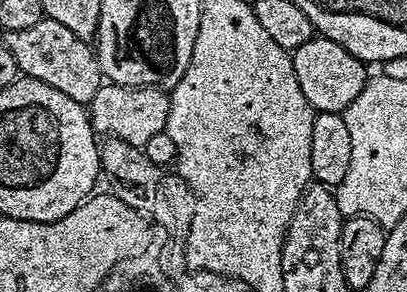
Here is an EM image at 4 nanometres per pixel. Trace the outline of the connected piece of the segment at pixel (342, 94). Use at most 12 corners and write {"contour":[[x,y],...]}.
{"contour":[[321,36],[292,52],[300,92],[341,114],[364,92],[367,63]]}

